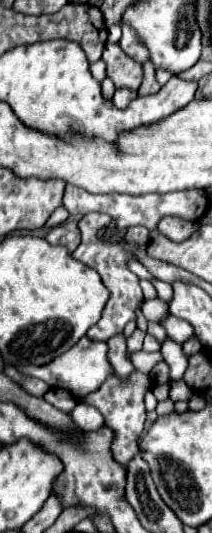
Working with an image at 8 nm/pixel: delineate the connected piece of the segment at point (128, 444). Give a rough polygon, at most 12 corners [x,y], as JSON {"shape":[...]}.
{"shape":[[110,375],[82,399],[116,431],[112,453],[124,467],[138,451],[152,377]]}

